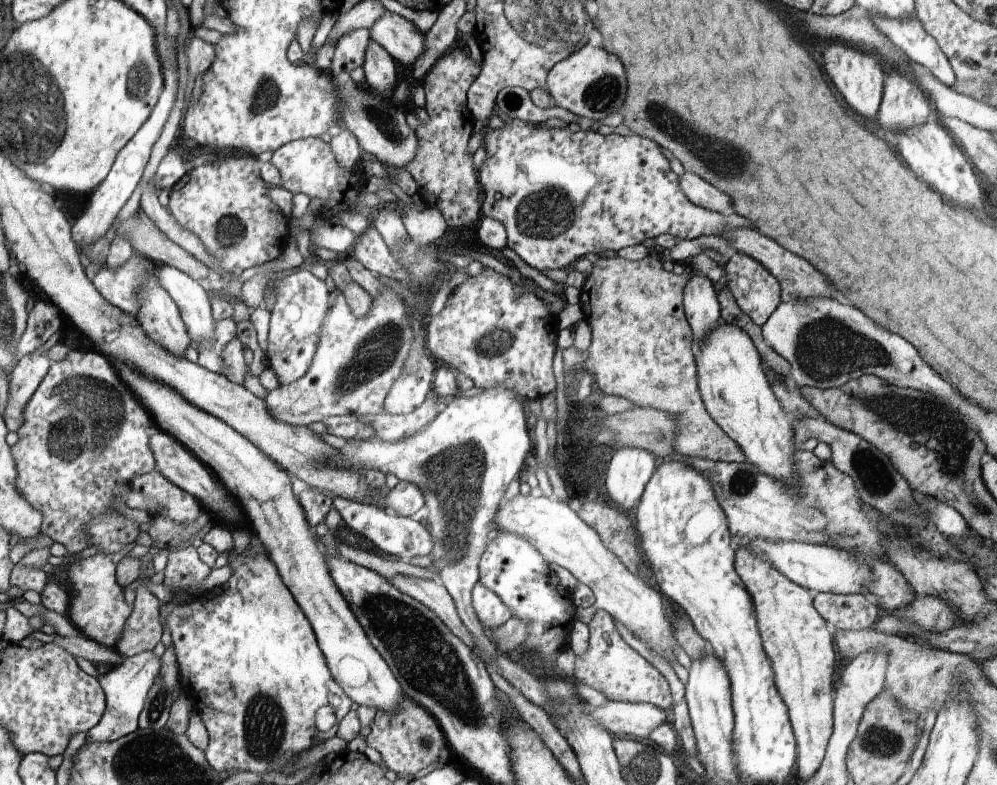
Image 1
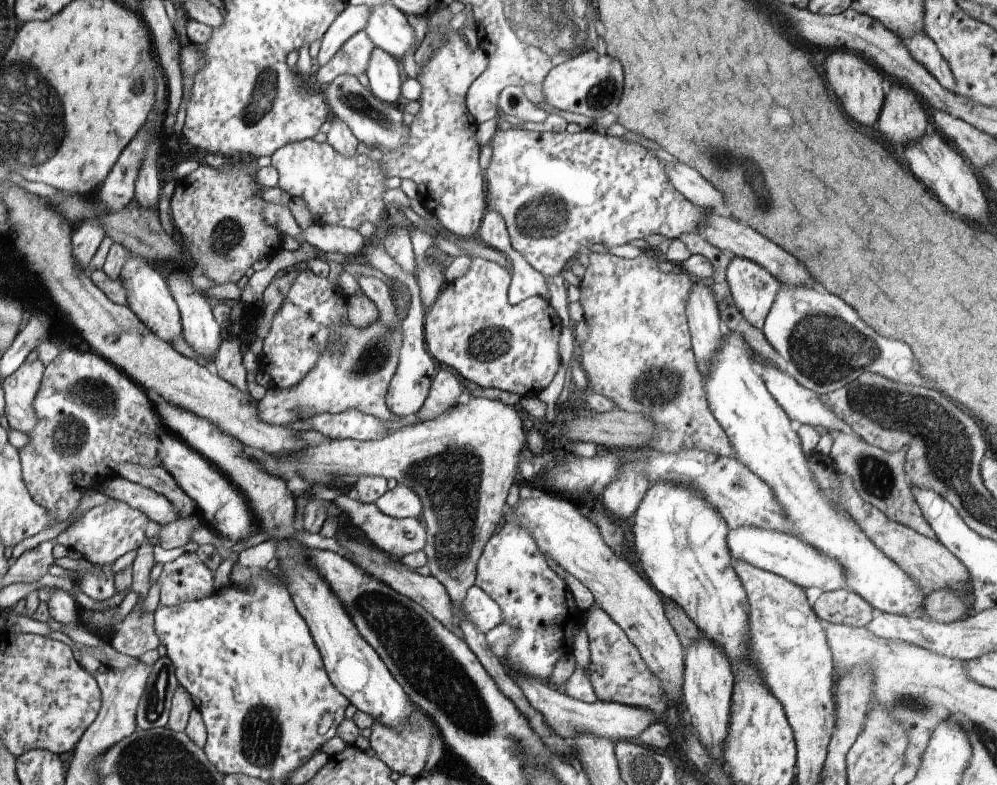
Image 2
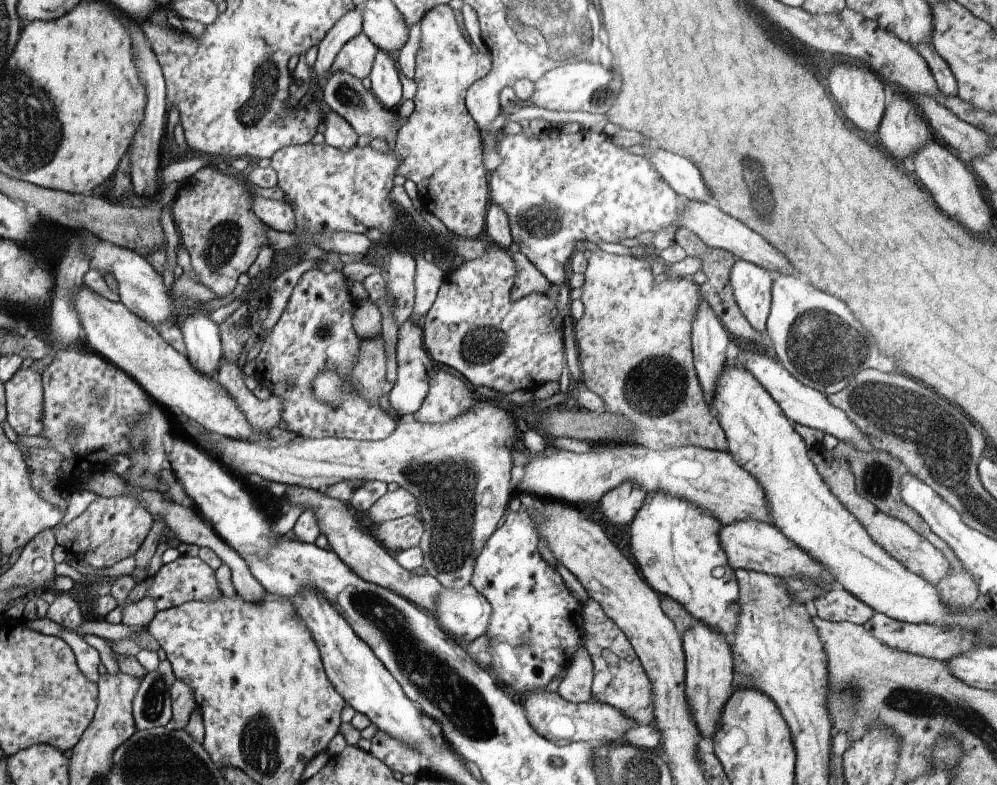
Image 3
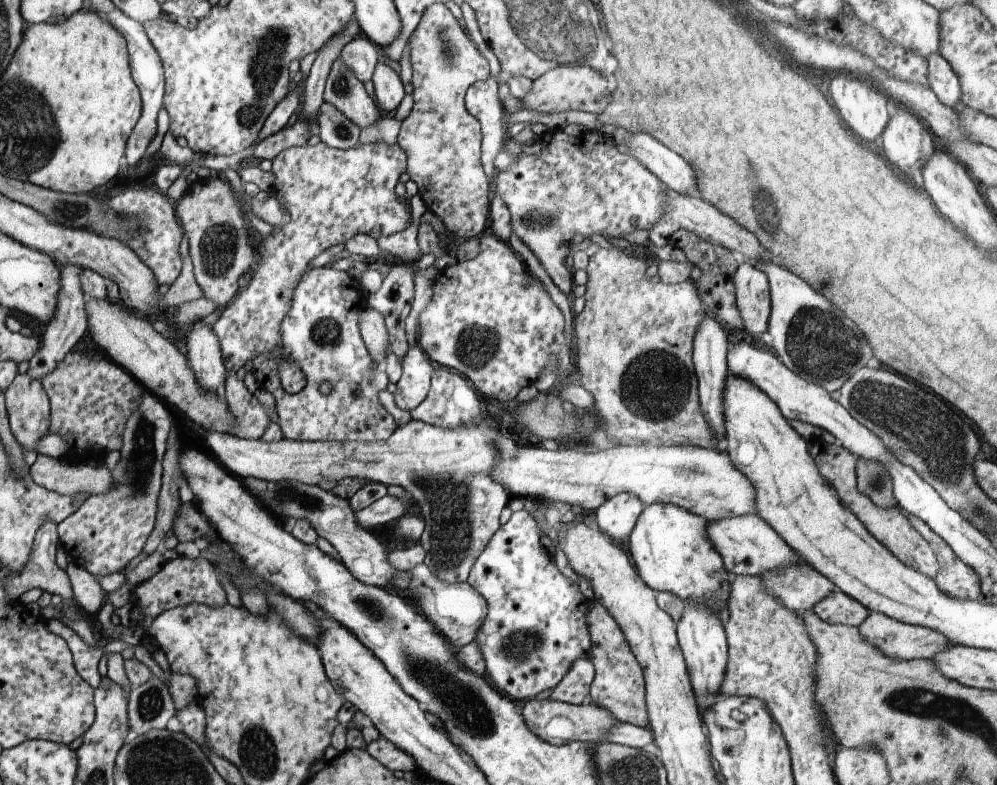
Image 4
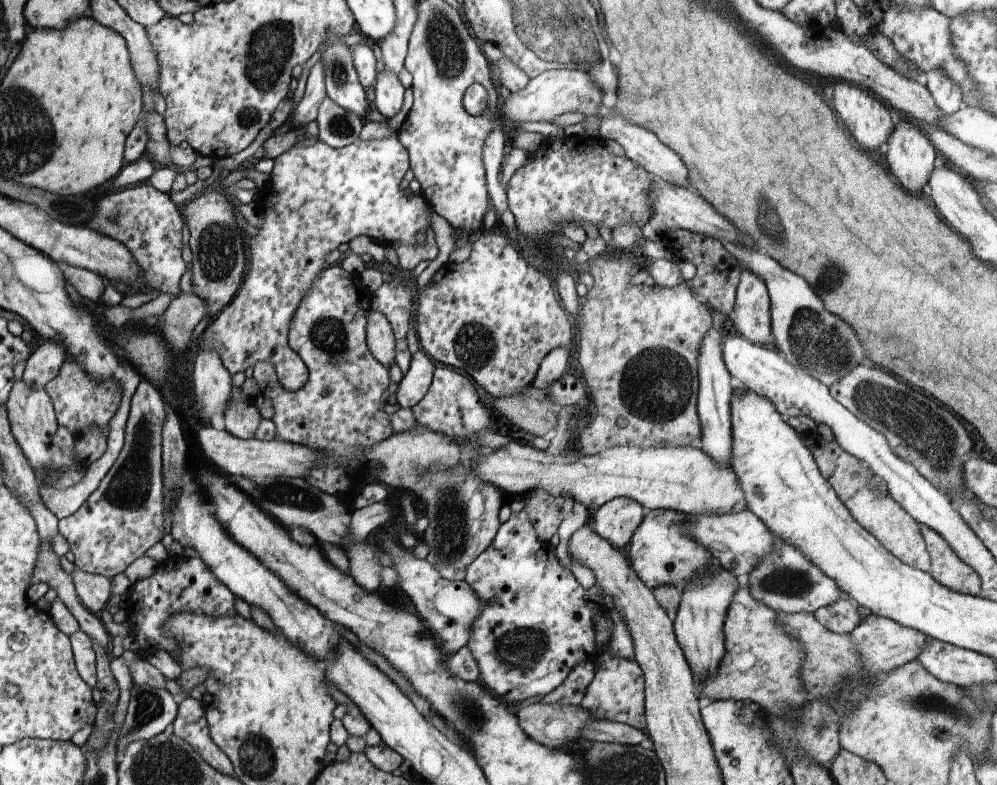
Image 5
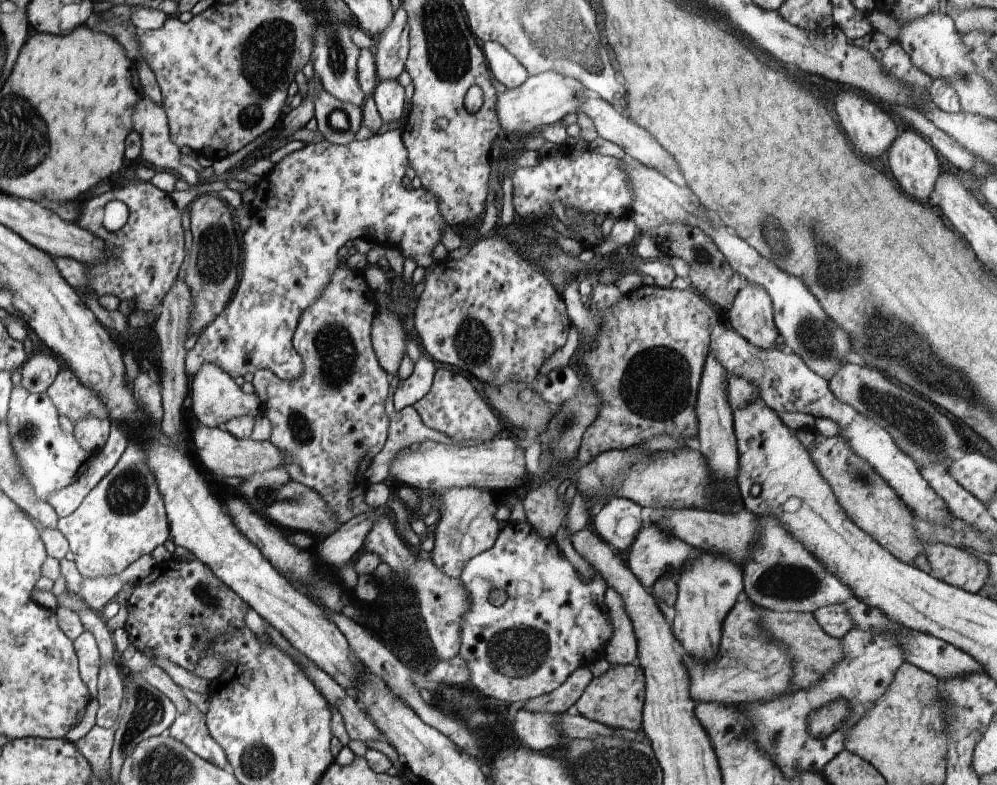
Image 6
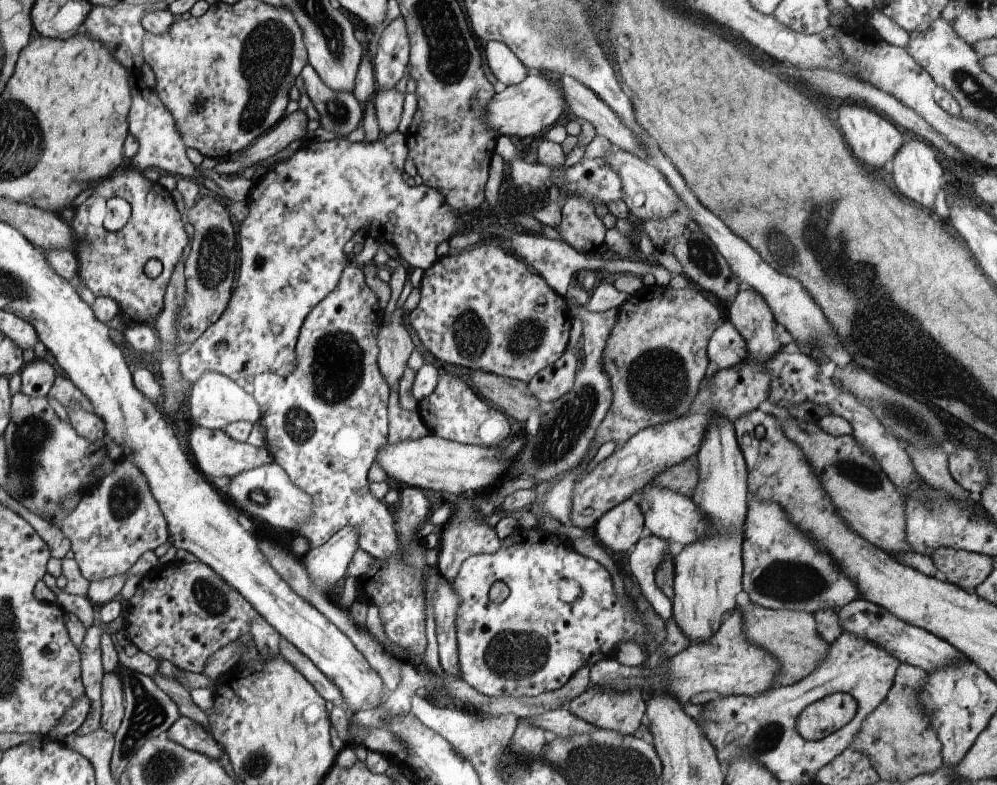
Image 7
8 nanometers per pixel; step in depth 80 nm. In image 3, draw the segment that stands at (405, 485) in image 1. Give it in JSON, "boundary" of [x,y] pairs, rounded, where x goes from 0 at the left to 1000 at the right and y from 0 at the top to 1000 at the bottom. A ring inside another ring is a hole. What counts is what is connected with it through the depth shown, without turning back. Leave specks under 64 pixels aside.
{"boundary":[[[400,620],[395,627],[387,627],[381,637],[375,639],[375,643],[368,651],[368,659],[377,668],[387,664],[395,664],[405,657],[418,656],[420,652],[417,646],[415,632]]]}

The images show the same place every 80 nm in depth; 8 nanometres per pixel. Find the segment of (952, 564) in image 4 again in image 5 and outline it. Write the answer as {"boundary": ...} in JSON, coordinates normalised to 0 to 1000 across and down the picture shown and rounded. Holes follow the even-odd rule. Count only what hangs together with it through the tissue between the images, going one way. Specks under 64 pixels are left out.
{"boundary":[[[923,669],[934,713],[932,730],[937,739],[954,753],[981,761],[984,753],[983,732],[953,698],[953,694],[929,669]]]}

